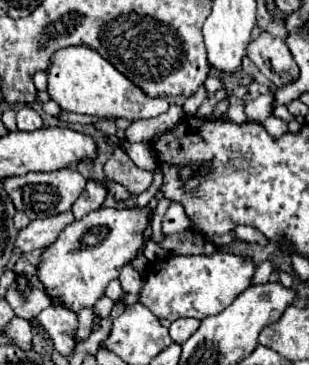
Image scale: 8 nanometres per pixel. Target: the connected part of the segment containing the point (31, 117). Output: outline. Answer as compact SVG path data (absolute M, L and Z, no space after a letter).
M22 106L16 114L16 126L22 132L32 132L32 130L42 128L42 118L32 106Z

